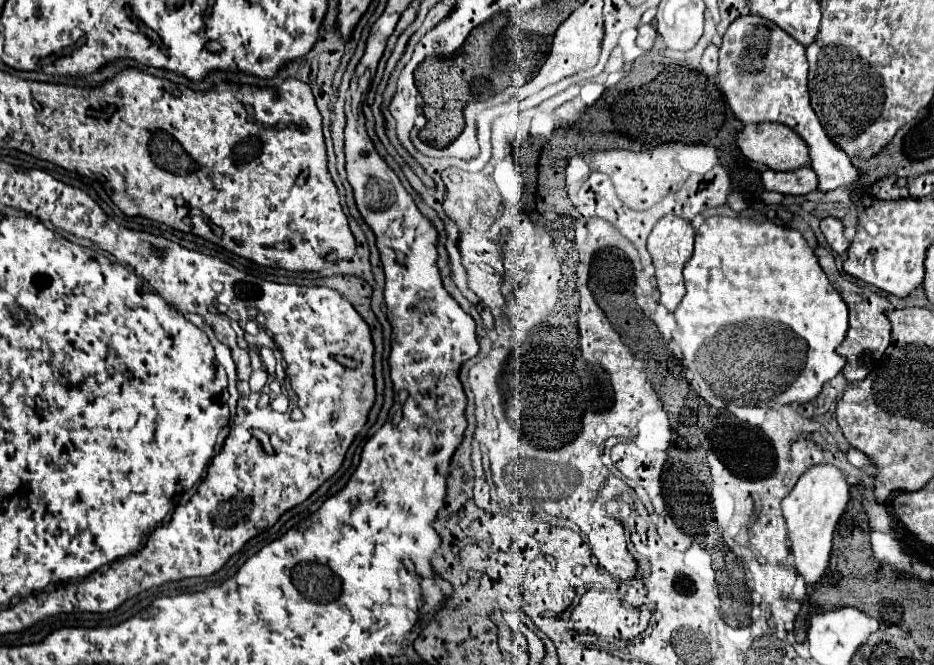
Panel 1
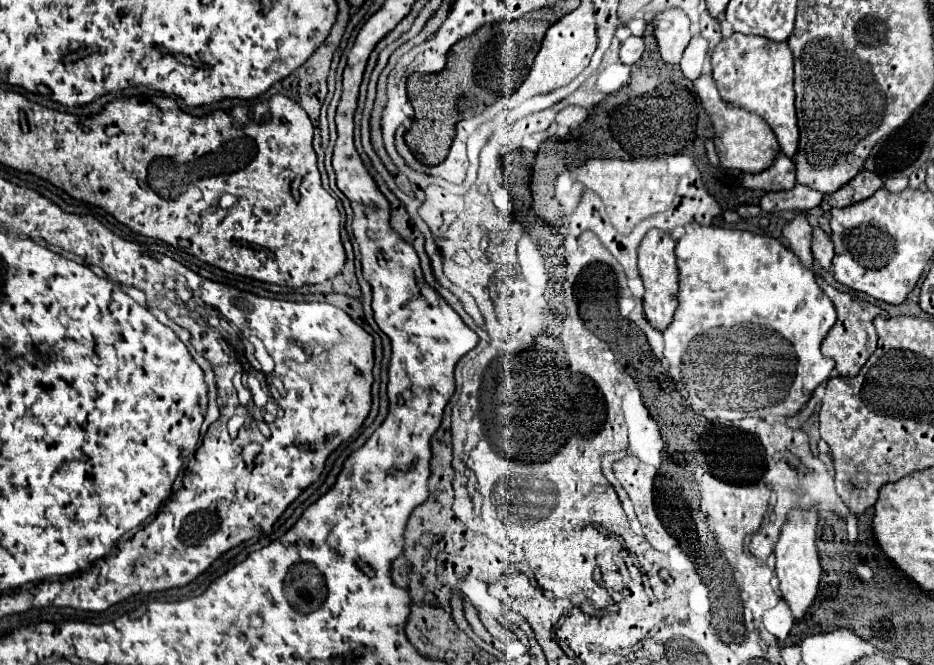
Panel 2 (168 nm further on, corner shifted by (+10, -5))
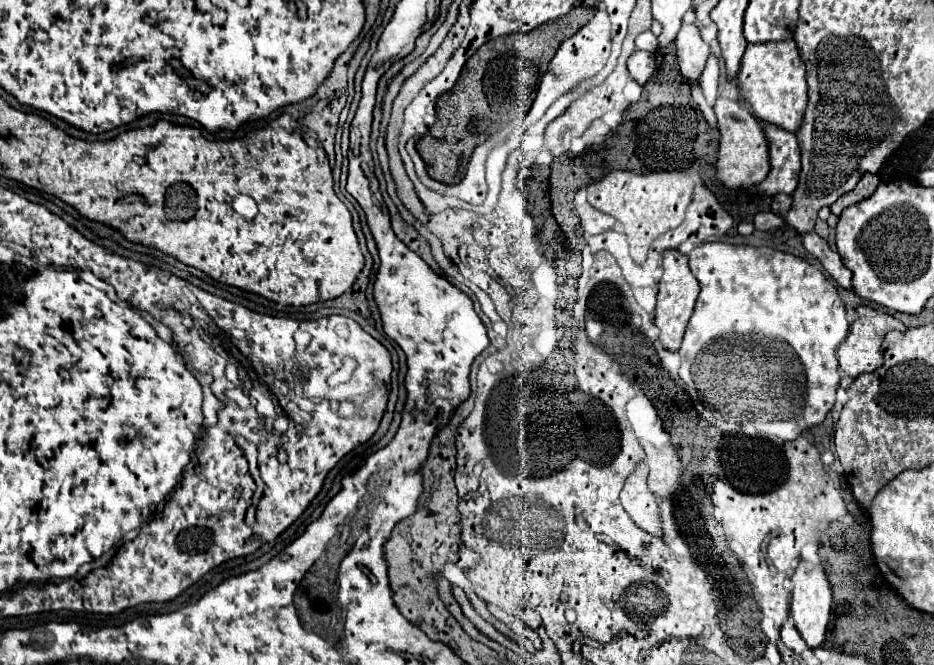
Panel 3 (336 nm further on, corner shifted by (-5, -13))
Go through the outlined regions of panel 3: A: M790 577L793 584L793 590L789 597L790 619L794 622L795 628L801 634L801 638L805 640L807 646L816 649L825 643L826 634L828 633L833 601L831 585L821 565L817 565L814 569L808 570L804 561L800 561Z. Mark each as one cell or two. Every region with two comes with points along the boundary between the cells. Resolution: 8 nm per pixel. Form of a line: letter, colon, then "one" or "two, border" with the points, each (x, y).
A: one

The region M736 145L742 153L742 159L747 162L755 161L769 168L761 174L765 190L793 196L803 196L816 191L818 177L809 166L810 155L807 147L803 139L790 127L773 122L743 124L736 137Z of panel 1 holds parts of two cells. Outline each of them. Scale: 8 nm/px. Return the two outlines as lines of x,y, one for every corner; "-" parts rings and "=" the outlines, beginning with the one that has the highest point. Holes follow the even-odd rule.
763,122
743,124
738,132
736,145
742,153
742,159
755,161
773,169
773,171
791,171
794,168
810,165
810,155
803,139
783,123
=
810,166
794,168
791,171
773,171
769,168
761,174
761,182
765,190
803,196
816,191
818,177

